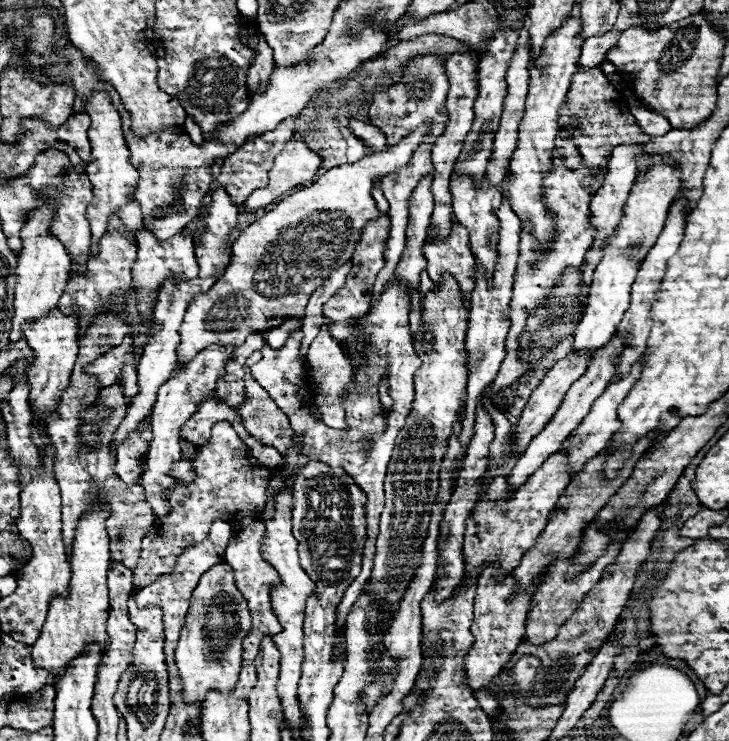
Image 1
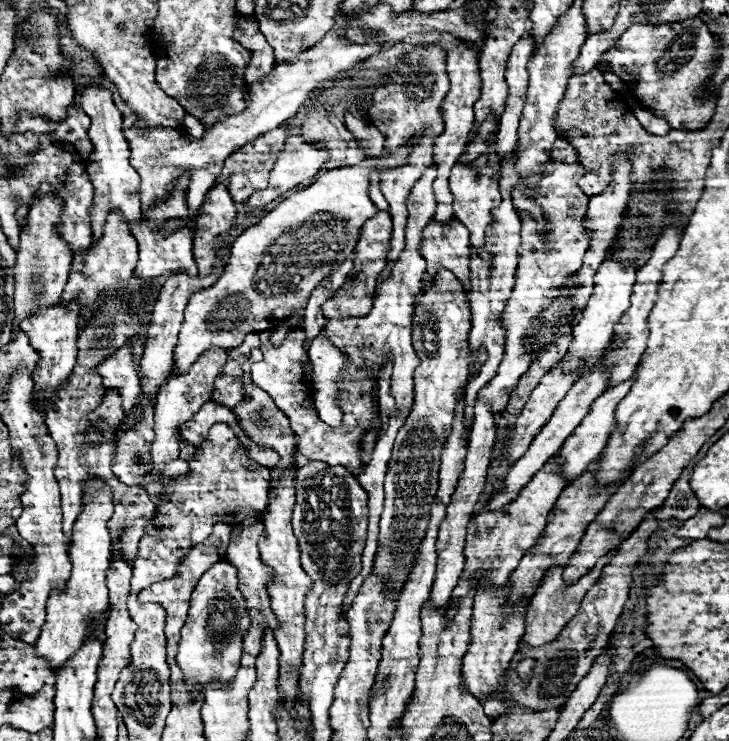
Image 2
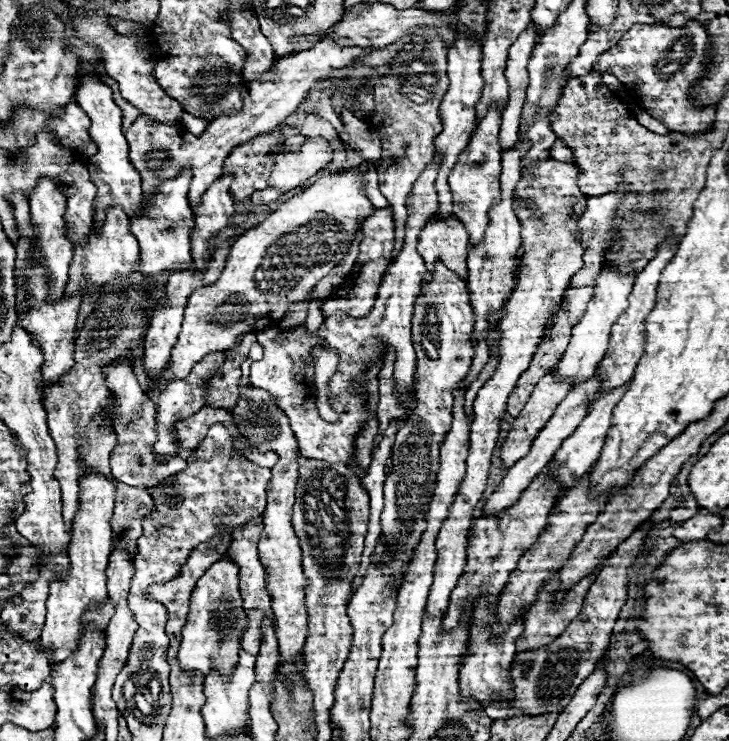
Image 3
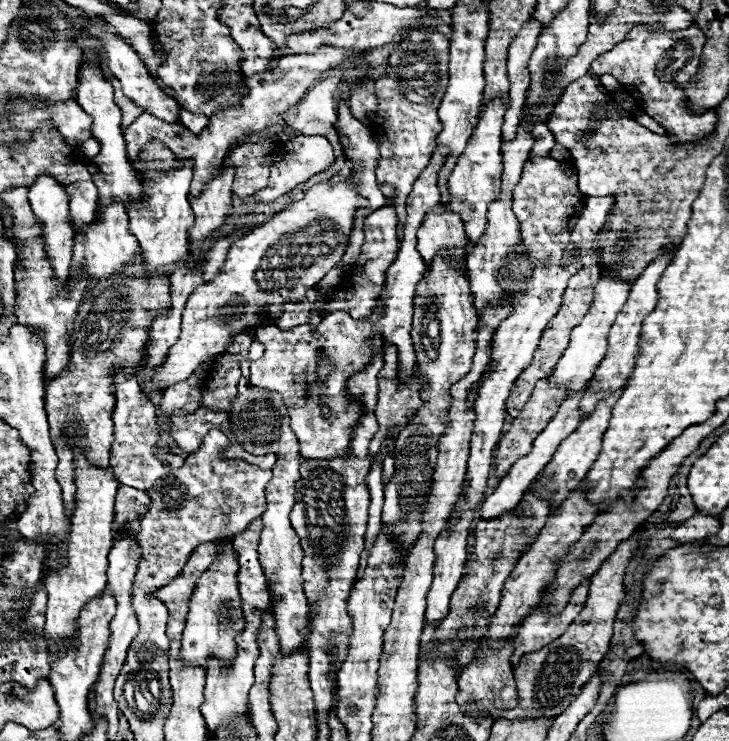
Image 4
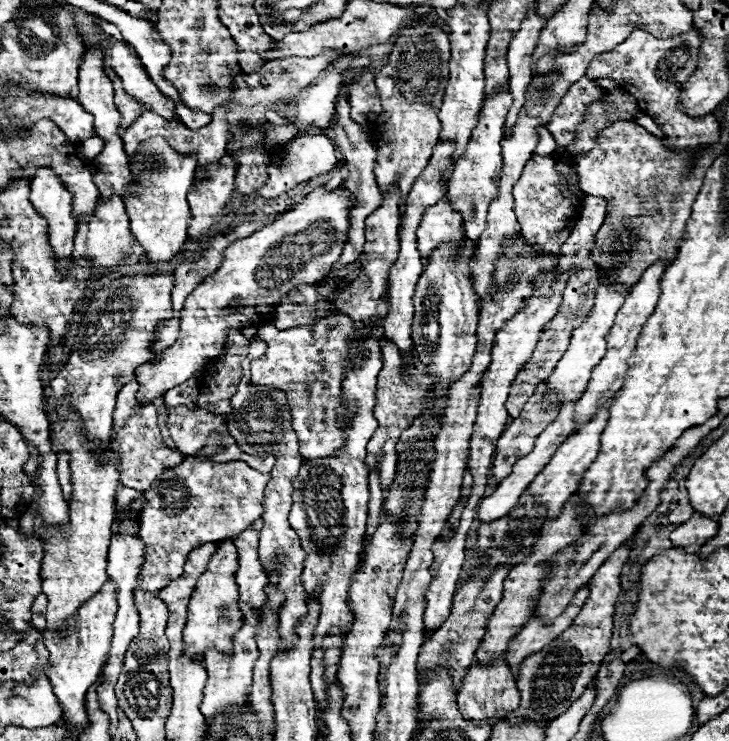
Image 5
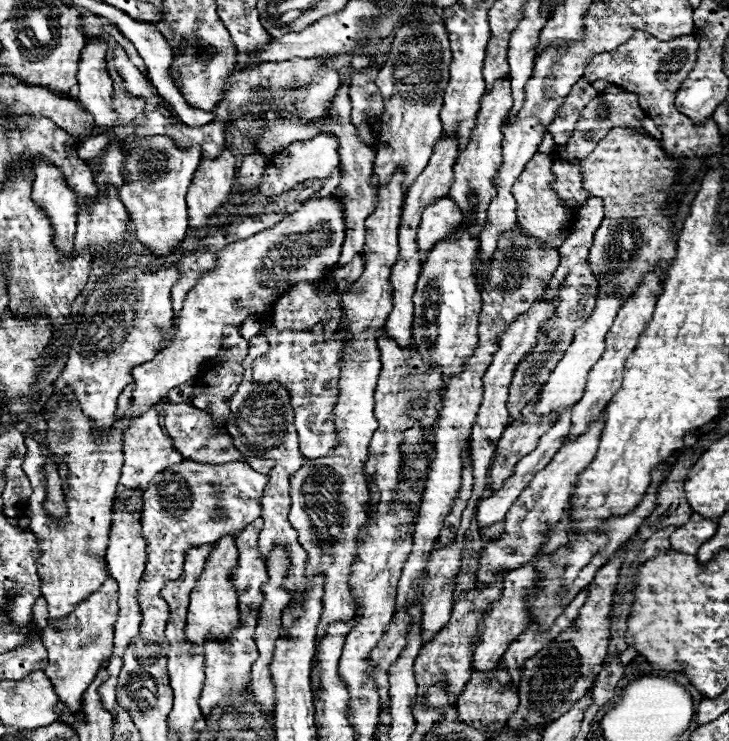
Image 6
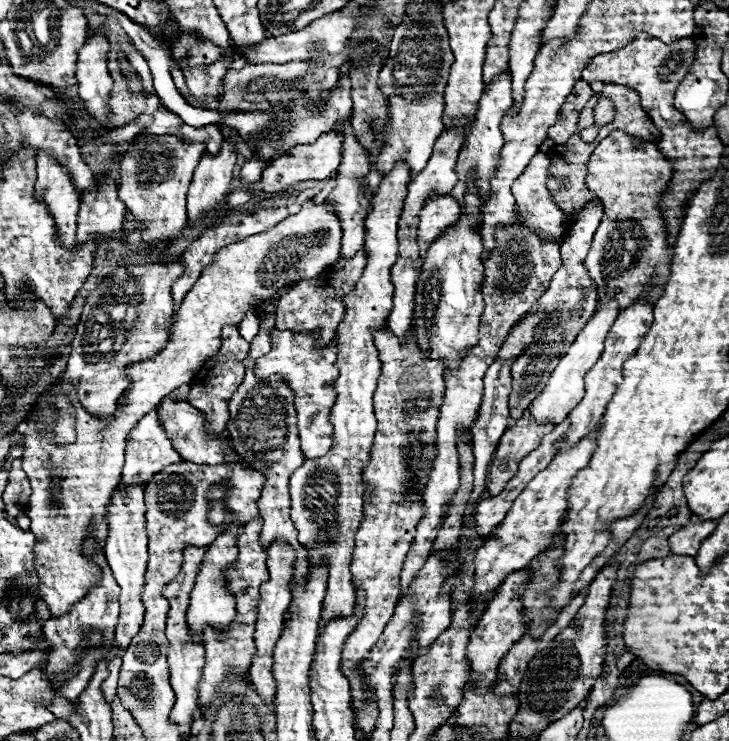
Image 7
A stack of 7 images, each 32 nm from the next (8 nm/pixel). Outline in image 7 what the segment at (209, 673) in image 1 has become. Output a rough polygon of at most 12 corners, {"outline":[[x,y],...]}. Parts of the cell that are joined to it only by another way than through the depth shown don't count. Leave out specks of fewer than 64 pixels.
{"outline":[[238,528],[206,546],[190,592],[188,624],[226,630],[236,618],[222,578],[238,556]]}

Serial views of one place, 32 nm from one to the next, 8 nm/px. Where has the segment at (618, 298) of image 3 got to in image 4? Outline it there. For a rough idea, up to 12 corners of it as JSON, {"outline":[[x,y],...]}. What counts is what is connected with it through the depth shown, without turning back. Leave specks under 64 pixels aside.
{"outline":[[602,276],[550,380],[580,392],[604,358],[630,284]]}

